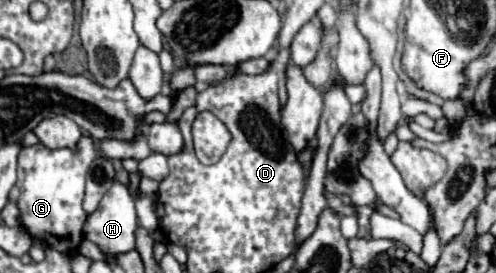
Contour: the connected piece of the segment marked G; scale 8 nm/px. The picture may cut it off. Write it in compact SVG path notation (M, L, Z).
M86 135L78 141L76 149L48 149L44 145L22 147L18 155L18 181L16 187L20 189L18 209L20 221L26 233L42 241L44 245L64 253L70 257L78 251L82 243L82 227L86 223L86 211L82 209L84 185L86 185L86 171L90 163L98 157L94 141Z

